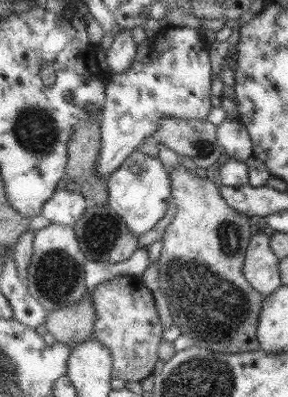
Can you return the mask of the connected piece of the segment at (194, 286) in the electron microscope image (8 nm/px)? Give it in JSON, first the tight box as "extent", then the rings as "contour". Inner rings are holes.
{"extent":[157,162,264,354],"contour":[[[180,162],[177,166],[168,170],[168,176],[170,176],[172,193],[172,199],[170,201],[176,204],[176,215],[174,215],[172,223],[168,224],[166,231],[164,231],[164,236],[161,238],[162,253],[160,253],[160,258],[157,262],[159,273],[158,283],[160,290],[164,293],[168,303],[170,304],[176,325],[180,328],[182,334],[188,335],[188,337],[193,340],[194,346],[209,349],[210,351],[232,354],[233,352],[254,351],[260,349],[261,345],[259,339],[257,338],[257,326],[264,296],[248,283],[248,280],[244,277],[242,270],[250,239],[255,232],[254,219],[244,216],[242,213],[231,209],[222,198],[222,195],[219,193],[219,189],[217,189],[216,185],[212,183],[210,176],[206,178],[200,177],[180,165]]]}

